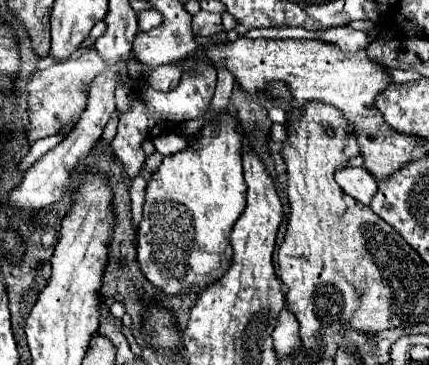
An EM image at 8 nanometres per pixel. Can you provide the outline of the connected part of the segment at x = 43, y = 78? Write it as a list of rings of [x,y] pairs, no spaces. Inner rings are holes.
[[[93,43],[87,45],[87,51],[75,59],[75,61],[67,61],[67,63],[55,63],[51,67],[45,69],[37,69],[29,83],[27,83],[27,91],[29,91],[29,145],[35,143],[41,137],[53,135],[57,131],[61,131],[63,127],[67,127],[75,117],[79,117],[85,109],[87,103],[87,89],[89,83],[93,81],[93,77],[97,77],[97,73],[101,73],[105,69],[103,59],[97,55]]]

